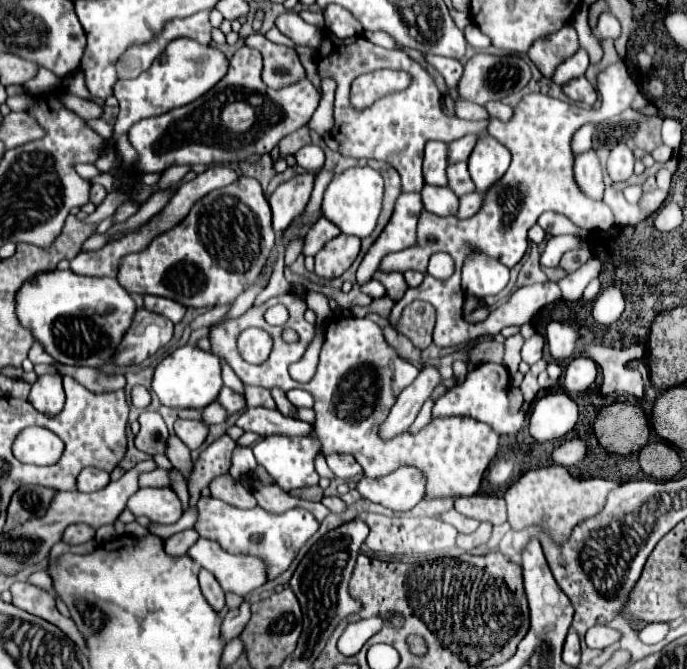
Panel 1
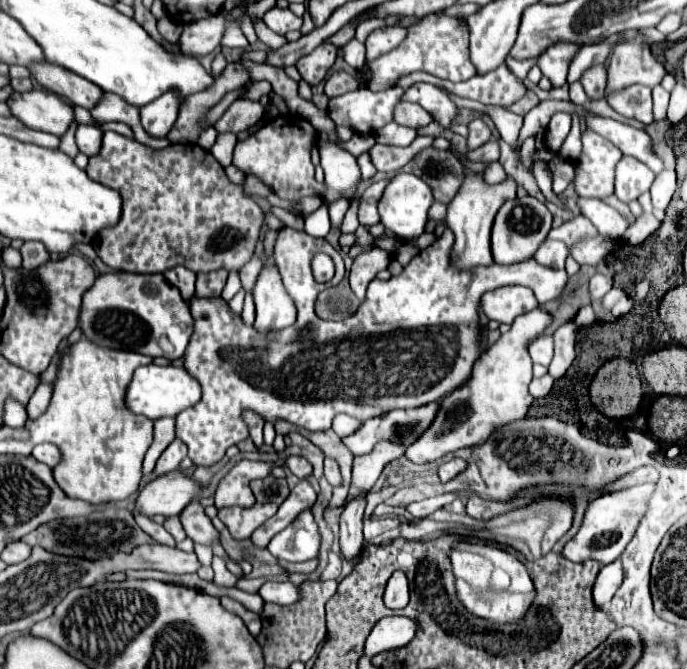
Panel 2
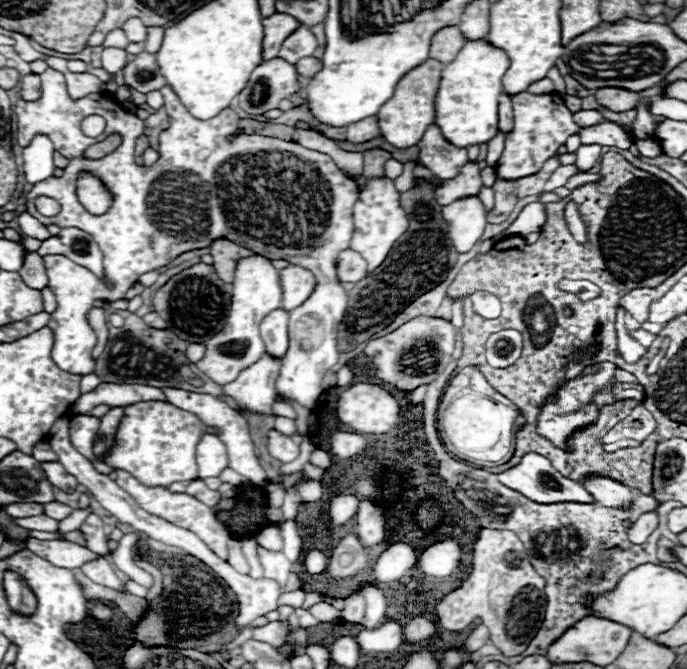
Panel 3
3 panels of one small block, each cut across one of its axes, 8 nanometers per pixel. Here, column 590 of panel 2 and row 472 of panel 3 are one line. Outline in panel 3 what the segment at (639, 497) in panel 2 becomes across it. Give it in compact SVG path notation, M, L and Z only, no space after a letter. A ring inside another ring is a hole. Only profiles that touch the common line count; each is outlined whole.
M528 452L522 456L522 460L508 468L506 472L498 474L498 480L502 484L506 484L508 488L514 488L518 492L522 492L526 498L540 502L540 504L554 504L554 502L592 502L592 496L584 490L584 486L576 480L568 480L566 476L562 476L556 468L552 468L552 464L544 458L538 456L536 452Z

